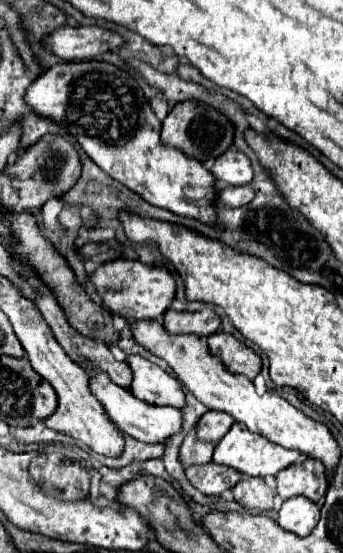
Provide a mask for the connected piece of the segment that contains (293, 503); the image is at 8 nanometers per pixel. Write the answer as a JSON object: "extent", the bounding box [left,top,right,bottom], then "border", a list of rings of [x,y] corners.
{"extent":[278,497,320,537],"border":[[[292,497],[282,503],[282,509],[278,511],[278,525],[286,531],[292,531],[300,537],[310,535],[310,531],[316,527],[320,519],[320,509],[314,501],[308,497]]]}

